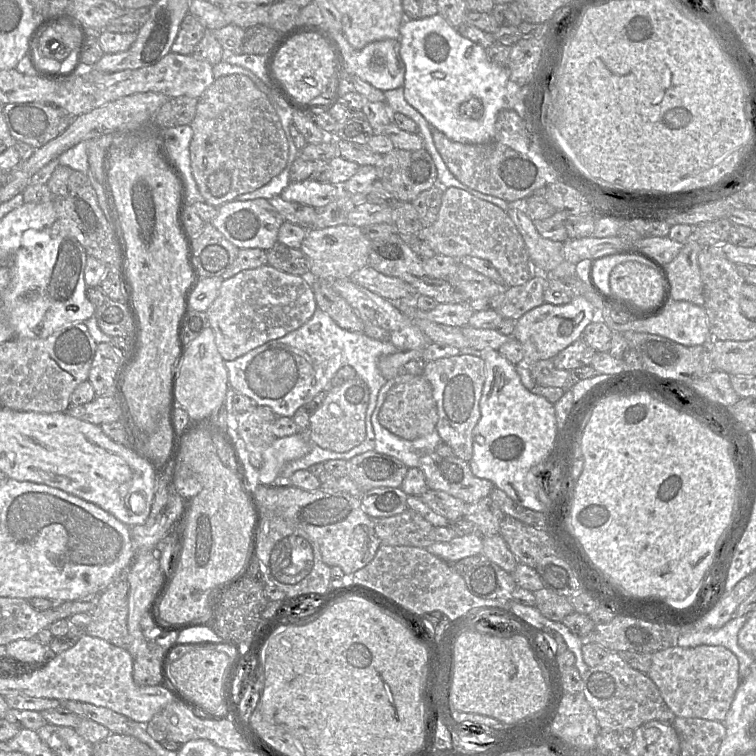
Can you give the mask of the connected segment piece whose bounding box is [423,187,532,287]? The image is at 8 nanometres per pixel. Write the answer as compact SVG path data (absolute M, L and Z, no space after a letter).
M455 187L446 189L436 221L429 227L423 227L423 233L436 254L455 259L475 256L489 260L506 287L523 285L532 278L532 261L526 244L508 213L465 190Z

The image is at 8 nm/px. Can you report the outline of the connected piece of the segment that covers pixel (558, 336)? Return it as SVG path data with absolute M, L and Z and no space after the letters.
M576 294L567 304L554 305L545 302L531 309L516 320L513 333L524 350L524 359L519 363L526 363L530 369L530 364L537 360L553 359L559 352L579 339L585 327L597 317L593 304L579 294Z

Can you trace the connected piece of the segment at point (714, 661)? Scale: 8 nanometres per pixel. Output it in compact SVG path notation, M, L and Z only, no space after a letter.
M699 645L696 647L672 646L651 653L651 666L646 673L658 687L665 705L678 717L703 718L724 722L736 690L740 684L739 660L724 646Z

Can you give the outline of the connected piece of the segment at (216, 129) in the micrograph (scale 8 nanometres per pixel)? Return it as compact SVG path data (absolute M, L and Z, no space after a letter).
M222 76L198 98L196 113L190 124L190 162L192 174L205 203L219 208L239 195L253 192L268 184L286 167L289 147L279 116L266 94L247 76Z

